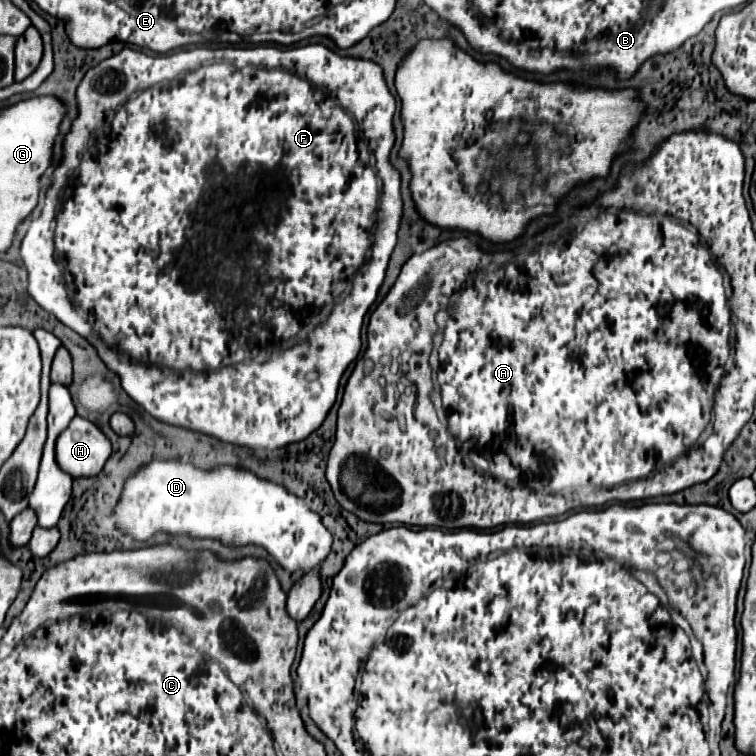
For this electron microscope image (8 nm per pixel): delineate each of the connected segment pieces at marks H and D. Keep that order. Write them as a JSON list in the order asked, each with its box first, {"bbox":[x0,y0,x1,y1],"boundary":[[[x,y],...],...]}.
[{"bbox":[56,416,112,478],"boundary":[[[76,416],[56,440],[56,462],[72,478],[96,476],[112,452],[110,440],[86,418]]]},{"bbox":[114,458,332,574],"boundary":[[[166,458],[166,460],[150,460],[140,466],[134,474],[130,474],[124,482],[120,498],[114,508],[114,528],[132,540],[146,542],[158,532],[166,532],[170,536],[190,536],[190,538],[212,538],[222,542],[224,546],[242,548],[242,546],[260,546],[264,548],[286,572],[294,574],[296,570],[308,572],[318,568],[328,554],[332,552],[332,534],[322,524],[322,518],[312,512],[312,508],[292,492],[288,492],[282,484],[260,478],[252,470],[240,466],[214,466],[210,470],[198,468],[182,458]]]}]

